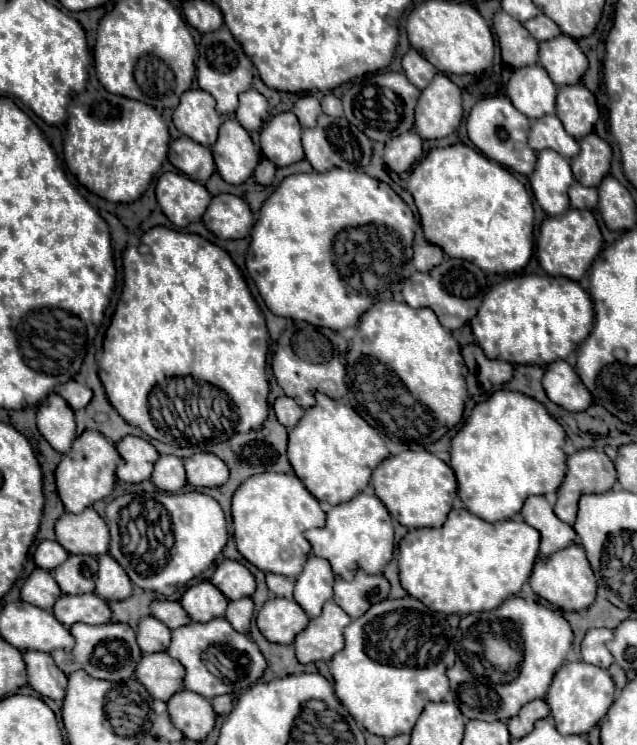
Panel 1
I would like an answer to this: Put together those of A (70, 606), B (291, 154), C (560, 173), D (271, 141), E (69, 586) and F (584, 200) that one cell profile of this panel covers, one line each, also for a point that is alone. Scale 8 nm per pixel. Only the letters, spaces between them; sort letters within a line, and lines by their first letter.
A
B D
C
E
F

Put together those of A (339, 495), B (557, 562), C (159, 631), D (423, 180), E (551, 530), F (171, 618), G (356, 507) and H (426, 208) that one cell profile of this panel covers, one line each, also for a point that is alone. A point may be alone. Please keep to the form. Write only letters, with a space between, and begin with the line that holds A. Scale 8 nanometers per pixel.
A
B
C
D H
E
F
G

